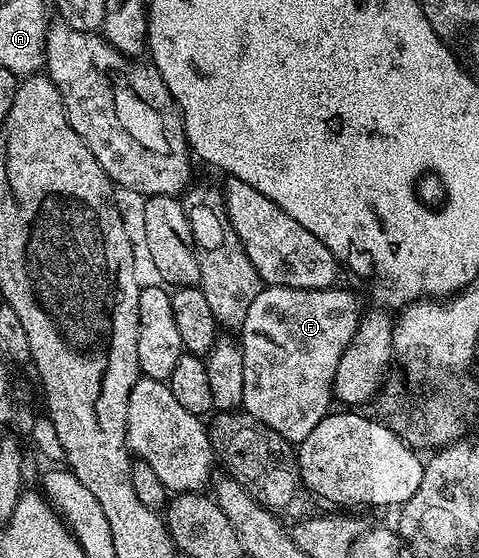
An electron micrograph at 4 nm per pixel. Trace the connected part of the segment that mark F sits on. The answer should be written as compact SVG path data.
M334 285L323 291L308 291L294 287L262 286L259 297L255 297L255 301L251 301L251 309L247 309L245 324L239 328L239 354L243 361L241 407L294 445L300 445L323 416L330 414L329 399L333 395L337 367L346 358L345 350L350 350L363 318L362 312L357 312L356 297L339 288Z

